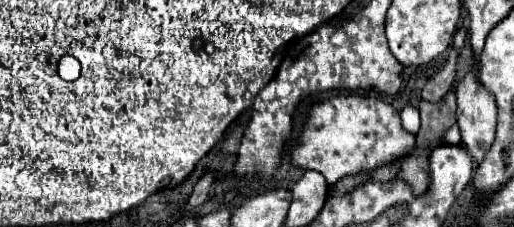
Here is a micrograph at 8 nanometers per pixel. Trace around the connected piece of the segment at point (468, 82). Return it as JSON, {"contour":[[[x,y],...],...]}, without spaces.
{"contour":[[[468,73],[456,87],[458,125],[462,145],[480,163],[488,153],[496,131],[494,97],[480,85],[476,73]]]}

